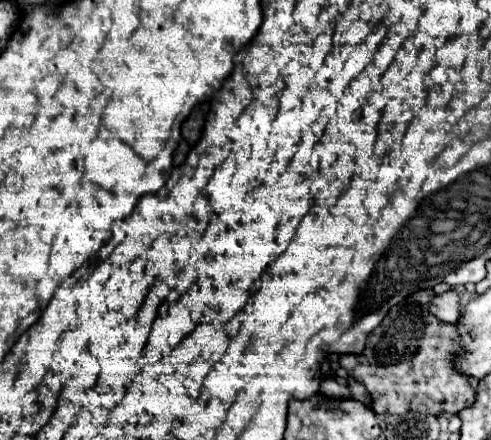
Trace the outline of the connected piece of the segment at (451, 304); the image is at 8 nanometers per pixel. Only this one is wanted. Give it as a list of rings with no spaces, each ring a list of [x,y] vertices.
[[[449,290],[445,294],[439,294],[431,300],[429,304],[429,312],[435,314],[439,320],[443,322],[457,322],[461,316],[461,308],[459,308],[459,296],[455,290]]]

